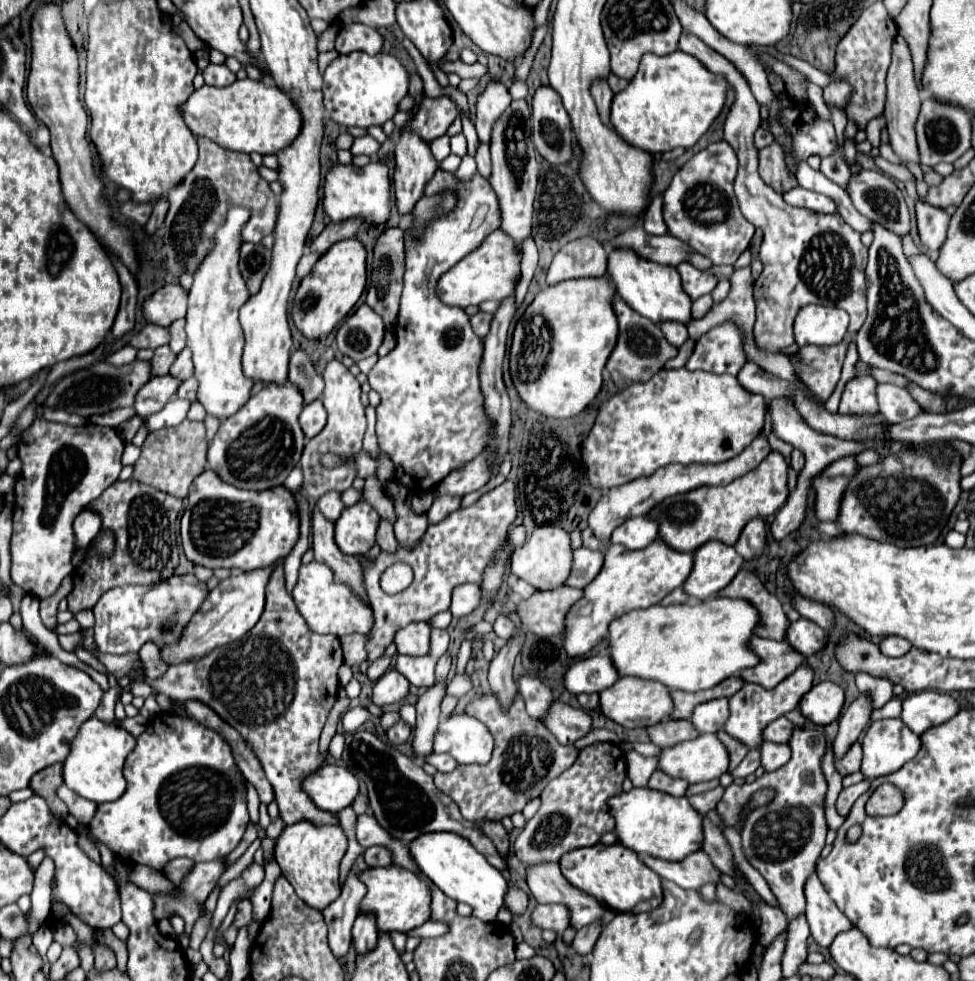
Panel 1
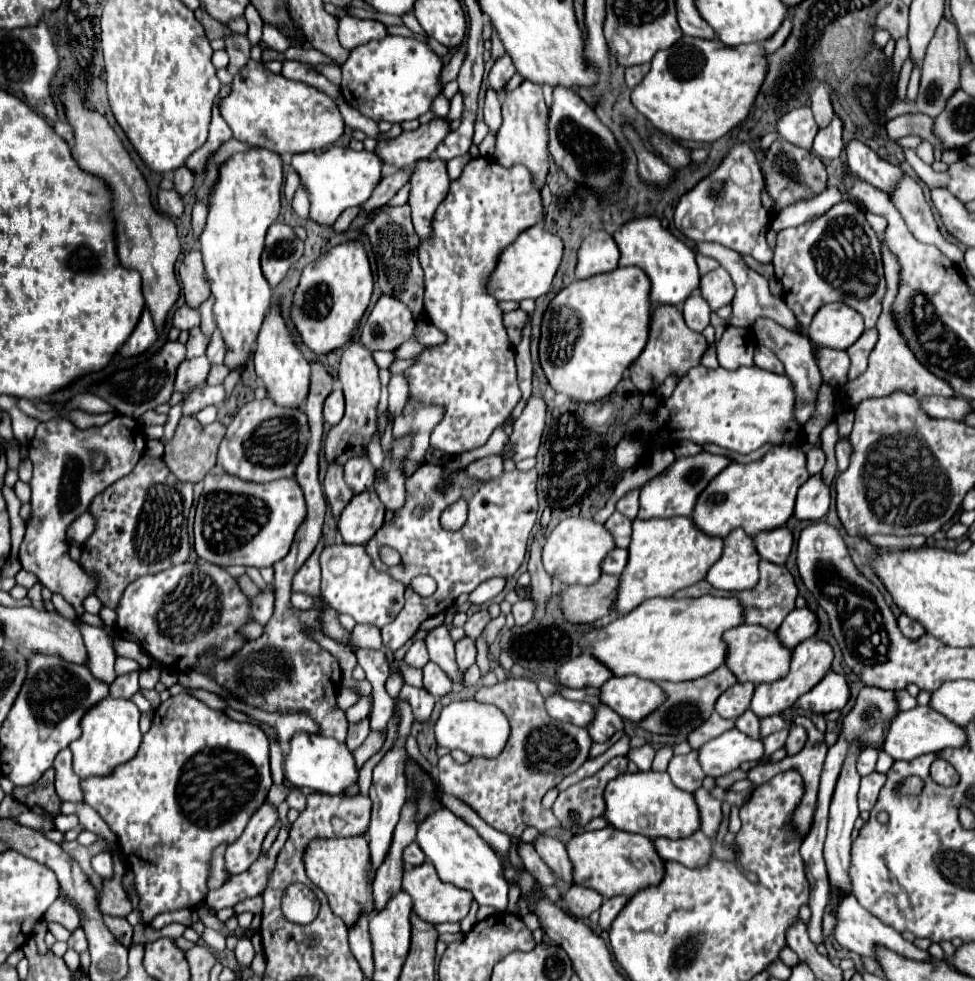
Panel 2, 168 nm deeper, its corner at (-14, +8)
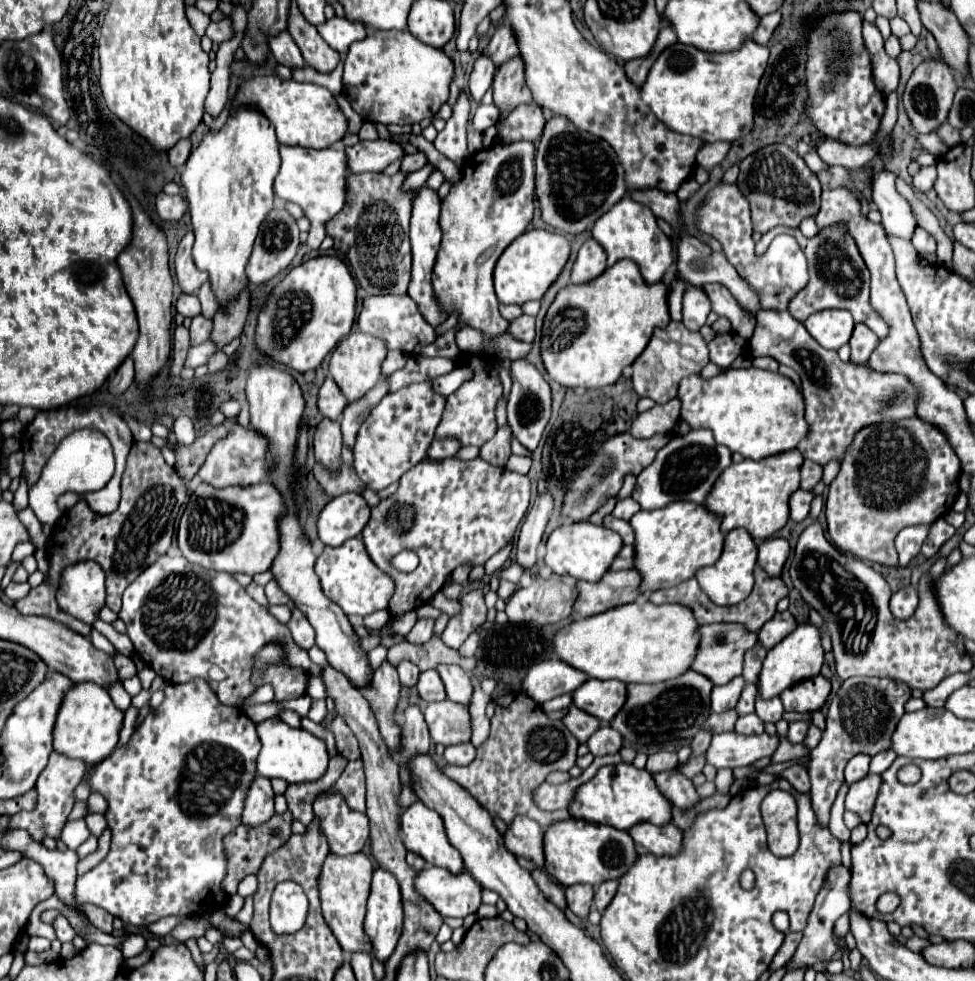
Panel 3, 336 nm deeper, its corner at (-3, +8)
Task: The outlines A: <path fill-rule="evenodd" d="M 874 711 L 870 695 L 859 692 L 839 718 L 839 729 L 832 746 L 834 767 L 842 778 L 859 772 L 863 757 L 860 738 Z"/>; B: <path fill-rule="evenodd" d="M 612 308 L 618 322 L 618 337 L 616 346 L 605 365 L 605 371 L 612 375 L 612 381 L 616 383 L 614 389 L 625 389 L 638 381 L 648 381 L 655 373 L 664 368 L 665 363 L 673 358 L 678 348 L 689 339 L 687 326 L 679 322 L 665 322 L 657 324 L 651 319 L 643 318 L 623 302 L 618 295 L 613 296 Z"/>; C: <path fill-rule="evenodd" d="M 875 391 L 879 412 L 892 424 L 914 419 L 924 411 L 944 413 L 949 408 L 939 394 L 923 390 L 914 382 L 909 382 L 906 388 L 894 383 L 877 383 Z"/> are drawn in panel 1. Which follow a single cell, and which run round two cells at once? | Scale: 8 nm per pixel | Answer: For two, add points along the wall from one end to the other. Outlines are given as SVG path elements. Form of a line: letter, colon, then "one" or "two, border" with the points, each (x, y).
A: two, border (859, 740), (857, 739), (845, 753), (835, 757)
B: two, border (659, 324), (658, 326), (665, 339), (677, 348)
C: two, border (904, 388), (914, 399), (924, 410)

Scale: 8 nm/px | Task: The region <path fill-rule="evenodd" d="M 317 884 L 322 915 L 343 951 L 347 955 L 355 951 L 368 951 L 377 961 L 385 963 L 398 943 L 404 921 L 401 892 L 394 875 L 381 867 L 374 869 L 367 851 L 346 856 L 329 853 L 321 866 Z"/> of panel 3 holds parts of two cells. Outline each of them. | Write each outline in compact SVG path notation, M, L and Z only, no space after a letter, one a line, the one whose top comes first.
M367 851L338 856L333 853L326 855L318 875L322 915L347 955L355 951L372 952L369 936L366 935L363 922L366 917L366 906L371 891L374 868Z
M377 867L374 869L366 906L366 917L363 922L365 933L369 936L370 946L372 946L372 957L375 957L377 961L385 963L393 953L402 932L403 921L404 910L397 879L389 871Z

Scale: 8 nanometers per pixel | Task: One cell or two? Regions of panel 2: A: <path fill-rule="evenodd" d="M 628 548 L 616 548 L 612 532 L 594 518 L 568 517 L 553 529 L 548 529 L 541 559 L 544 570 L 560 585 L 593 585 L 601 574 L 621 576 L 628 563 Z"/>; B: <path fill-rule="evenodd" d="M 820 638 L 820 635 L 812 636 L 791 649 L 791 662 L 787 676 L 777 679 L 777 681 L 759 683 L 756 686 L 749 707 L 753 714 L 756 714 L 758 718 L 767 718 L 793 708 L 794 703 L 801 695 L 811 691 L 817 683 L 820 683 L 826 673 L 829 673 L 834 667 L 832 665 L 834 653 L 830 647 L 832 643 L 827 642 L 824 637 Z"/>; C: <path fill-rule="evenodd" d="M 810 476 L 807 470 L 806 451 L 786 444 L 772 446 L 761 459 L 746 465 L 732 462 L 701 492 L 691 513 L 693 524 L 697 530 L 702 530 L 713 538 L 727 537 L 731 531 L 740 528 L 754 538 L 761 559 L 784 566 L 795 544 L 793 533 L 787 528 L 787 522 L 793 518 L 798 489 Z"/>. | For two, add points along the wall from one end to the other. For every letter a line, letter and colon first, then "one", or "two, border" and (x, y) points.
A: two, border (616, 548), (600, 563), (600, 570), (603, 573)
B: one
C: two, border (786, 526), (782, 525), (770, 530), (764, 530), (754, 537)

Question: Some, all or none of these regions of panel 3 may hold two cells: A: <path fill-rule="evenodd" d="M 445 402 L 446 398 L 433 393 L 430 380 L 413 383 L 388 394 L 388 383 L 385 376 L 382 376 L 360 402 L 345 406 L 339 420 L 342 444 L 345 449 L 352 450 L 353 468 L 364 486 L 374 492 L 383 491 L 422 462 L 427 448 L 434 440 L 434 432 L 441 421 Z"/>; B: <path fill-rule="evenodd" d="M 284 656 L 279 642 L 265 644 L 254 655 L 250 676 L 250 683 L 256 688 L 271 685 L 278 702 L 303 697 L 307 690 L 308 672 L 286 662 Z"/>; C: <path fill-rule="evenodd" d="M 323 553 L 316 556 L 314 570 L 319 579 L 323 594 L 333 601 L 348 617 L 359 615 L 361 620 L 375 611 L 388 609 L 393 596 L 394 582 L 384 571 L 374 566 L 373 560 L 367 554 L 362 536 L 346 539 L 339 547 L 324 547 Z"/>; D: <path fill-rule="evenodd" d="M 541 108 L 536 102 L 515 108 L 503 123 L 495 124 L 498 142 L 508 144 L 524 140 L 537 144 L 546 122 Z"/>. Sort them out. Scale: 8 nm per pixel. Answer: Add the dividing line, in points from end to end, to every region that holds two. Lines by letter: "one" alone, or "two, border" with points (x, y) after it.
A: two, border (387, 393), (360, 425), (352, 450)
B: one
C: one
D: one

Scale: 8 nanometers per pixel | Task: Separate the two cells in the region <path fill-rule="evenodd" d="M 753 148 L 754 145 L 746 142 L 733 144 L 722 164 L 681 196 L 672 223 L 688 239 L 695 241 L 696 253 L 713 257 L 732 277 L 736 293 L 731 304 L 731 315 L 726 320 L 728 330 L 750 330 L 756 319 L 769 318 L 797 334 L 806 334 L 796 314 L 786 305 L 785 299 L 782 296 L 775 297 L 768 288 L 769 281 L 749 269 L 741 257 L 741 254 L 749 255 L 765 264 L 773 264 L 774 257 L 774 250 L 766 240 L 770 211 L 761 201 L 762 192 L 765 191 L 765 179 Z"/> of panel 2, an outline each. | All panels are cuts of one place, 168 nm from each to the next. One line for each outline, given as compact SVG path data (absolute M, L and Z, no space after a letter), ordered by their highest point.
M746 142L733 144L722 164L681 196L672 223L695 243L719 243L760 263L773 264L774 250L766 240L770 211L761 201L765 179L753 148Z
M713 242L696 243L696 253L713 257L719 266L722 266L723 269L728 271L730 277L732 277L732 282L735 284L736 293L731 304L732 312L731 315L729 315L729 319L726 320L728 330L732 330L733 328L745 328L750 330L756 319L769 318L776 321L780 326L797 332L797 334L806 334L806 331L803 330L798 322L796 314L793 314L793 311L786 305L785 299L782 296L775 297L771 293L768 288L769 281L758 272L749 269L746 263L744 263L740 253L729 249L729 247L724 247L724 245Z

